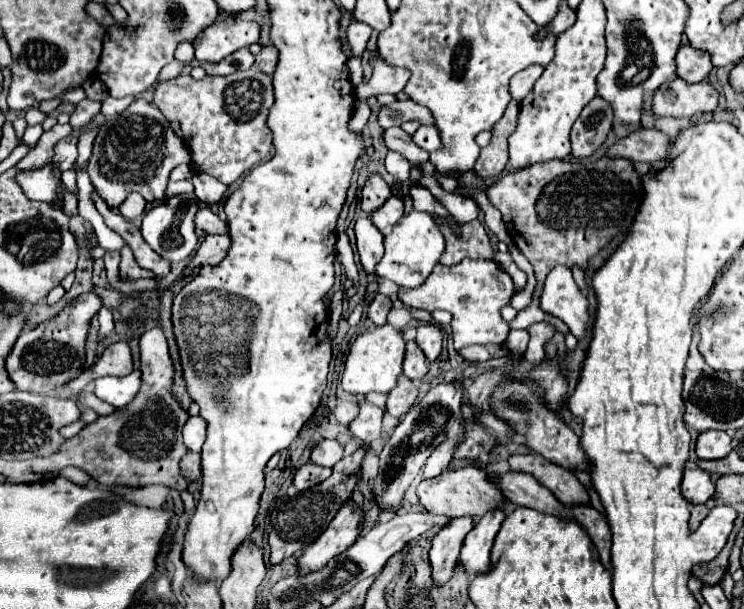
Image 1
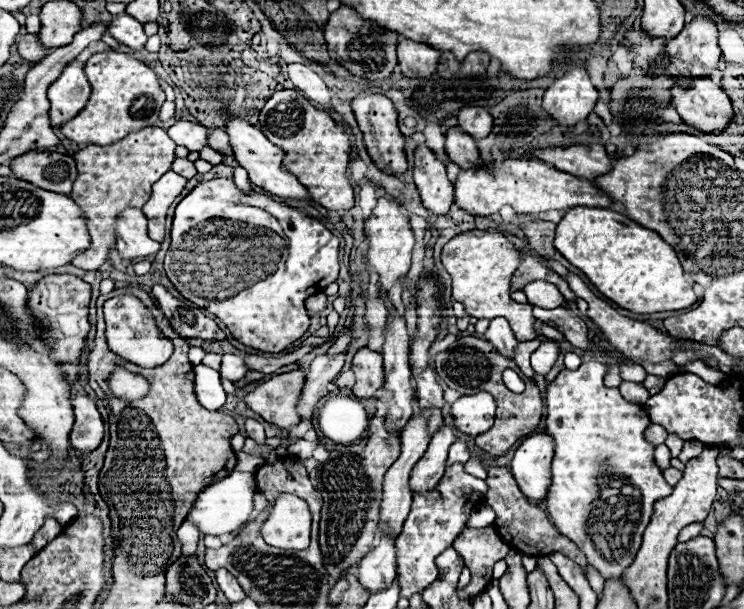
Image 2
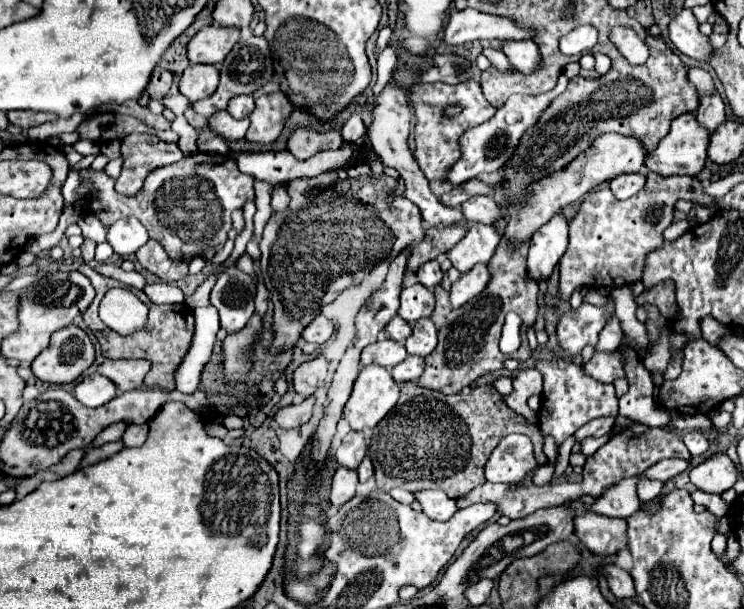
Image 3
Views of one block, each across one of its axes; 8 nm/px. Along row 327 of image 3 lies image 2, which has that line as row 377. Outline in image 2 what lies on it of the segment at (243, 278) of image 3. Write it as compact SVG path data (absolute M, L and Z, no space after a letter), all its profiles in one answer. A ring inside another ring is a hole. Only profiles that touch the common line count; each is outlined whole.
M224 354L222 356L222 368L220 368L220 376L224 380L230 380L230 382L238 382L246 376L248 372L248 366L244 364L244 358L242 356L236 356L236 354Z

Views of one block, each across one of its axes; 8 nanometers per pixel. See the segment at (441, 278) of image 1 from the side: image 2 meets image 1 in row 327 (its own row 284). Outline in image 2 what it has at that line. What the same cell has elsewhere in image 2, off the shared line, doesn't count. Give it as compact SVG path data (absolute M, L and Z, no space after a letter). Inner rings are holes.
M470 230L454 236L442 250L442 264L452 276L452 298L466 306L466 312L474 318L506 318L514 330L514 336L524 340L534 340L536 318L532 316L532 306L518 304L510 298L510 278L518 266L518 250L512 242L500 232L488 230Z

